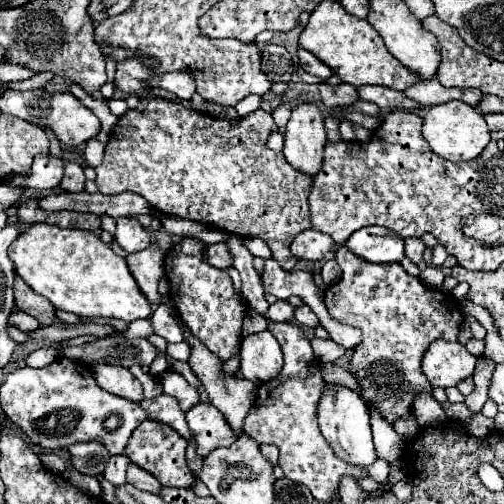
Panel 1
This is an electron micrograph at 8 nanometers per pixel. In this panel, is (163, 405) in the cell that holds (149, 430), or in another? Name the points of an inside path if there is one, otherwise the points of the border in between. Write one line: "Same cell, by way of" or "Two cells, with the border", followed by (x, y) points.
Two cells, with the border (146, 418), (168, 425), (170, 428), (174, 429), (174, 432), (179, 433), (179, 435), (181, 435), (181, 437), (184, 437), (188, 442)

